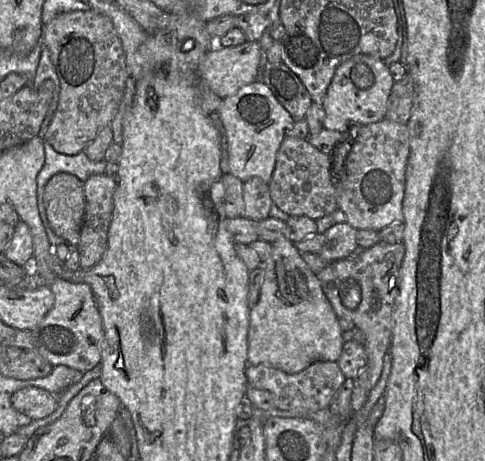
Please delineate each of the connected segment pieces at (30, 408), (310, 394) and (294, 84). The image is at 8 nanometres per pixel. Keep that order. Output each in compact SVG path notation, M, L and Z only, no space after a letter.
M26 387L11 396L12 406L31 420L45 418L57 407L57 396L37 387Z
M317 361L295 374L287 374L265 364L248 366L248 385L251 388L267 390L274 395L274 407L282 411L316 412L329 407L332 398L344 383L346 377L337 362Z
M267 62L262 82L269 87L295 122L305 119L312 104L310 94L286 64Z

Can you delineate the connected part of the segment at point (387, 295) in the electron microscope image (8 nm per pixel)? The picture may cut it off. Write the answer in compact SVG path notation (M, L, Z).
M379 242L359 255L352 253L347 258L329 263L316 274L338 318L352 321L365 335L367 364L355 379L369 392L381 376L385 354L390 352L393 311L399 294L400 268L404 255L403 243L390 245Z

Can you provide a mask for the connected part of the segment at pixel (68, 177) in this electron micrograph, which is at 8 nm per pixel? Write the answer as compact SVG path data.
M59 172L47 182L44 202L55 234L71 248L77 247L86 210L84 182L73 174Z

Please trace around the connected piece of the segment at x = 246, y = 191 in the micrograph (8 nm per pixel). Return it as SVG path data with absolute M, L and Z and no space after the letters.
M258 177L249 179L243 185L243 198L245 204L243 217L253 221L261 221L269 217L273 204L269 183Z

